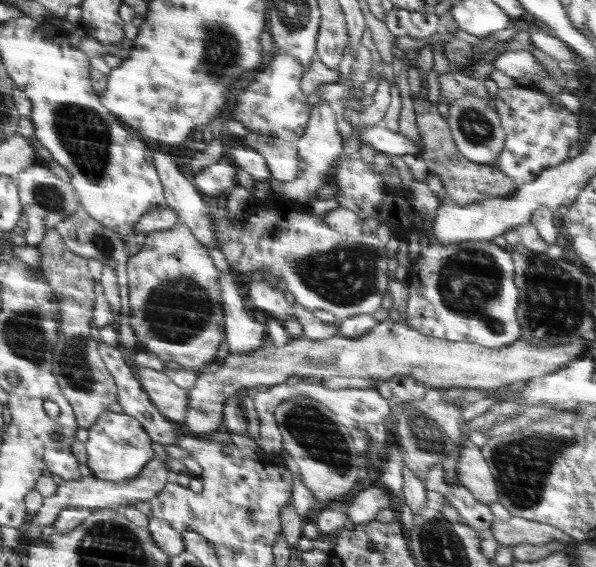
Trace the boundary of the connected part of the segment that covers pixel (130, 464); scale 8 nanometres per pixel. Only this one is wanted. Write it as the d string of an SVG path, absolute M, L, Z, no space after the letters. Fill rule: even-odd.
M107 410L88 429L88 439L84 443L87 453L86 469L95 478L121 481L138 475L147 462L156 454L151 448L152 439L141 424L130 415L117 410Z

